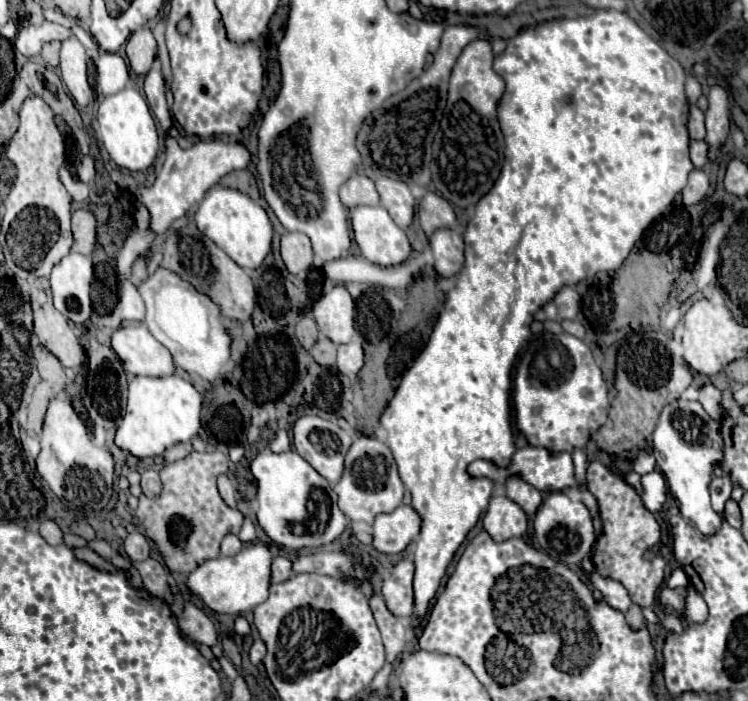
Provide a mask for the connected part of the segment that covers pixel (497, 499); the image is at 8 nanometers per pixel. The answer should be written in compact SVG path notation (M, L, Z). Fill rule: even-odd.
M493 495L483 517L483 529L495 543L521 537L527 531L527 515L505 495Z

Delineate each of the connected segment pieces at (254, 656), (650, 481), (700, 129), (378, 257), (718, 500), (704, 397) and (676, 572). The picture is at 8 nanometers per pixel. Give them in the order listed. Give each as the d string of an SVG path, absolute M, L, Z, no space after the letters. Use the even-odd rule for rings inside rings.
M255 637L253 645L251 645L251 651L249 651L249 659L251 659L253 665L257 665L263 657L265 657L265 643L261 643L261 639Z
M659 471L647 473L647 475L641 477L641 483L643 483L643 503L645 503L645 507L651 513L657 513L667 499L663 475Z
M691 105L687 129L689 129L691 139L703 139L705 137L705 117L697 105Z
M359 205L351 209L351 227L361 255L381 267L391 267L403 263L411 245L401 227L397 227L391 215L383 207Z
M723 475L723 477L715 477L713 481L711 481L711 503L715 505L715 511L723 511L723 507L725 507L725 501L731 497L731 479L729 479L729 475Z
M705 383L703 387L699 387L699 403L713 419L721 417L719 415L719 401L721 401L721 391L715 385Z
M673 569L665 583L667 583L667 587L675 589L675 587L687 587L689 585L689 579L687 579L687 575L685 575L683 569Z

